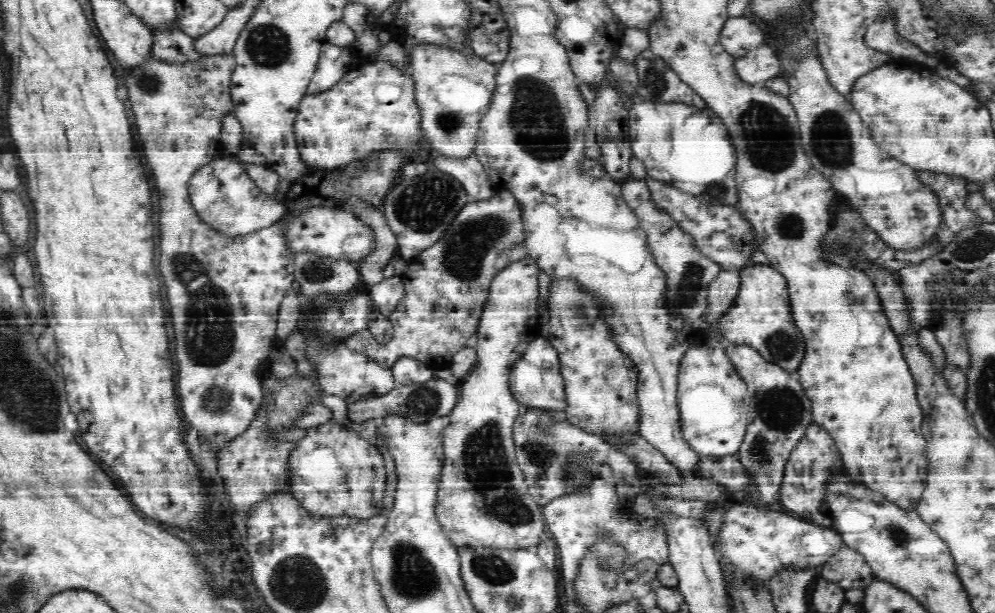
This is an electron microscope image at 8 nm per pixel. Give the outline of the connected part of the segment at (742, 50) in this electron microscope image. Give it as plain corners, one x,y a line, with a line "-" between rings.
746,17
729,18
721,30
719,44
739,59
751,50
764,46
764,33

